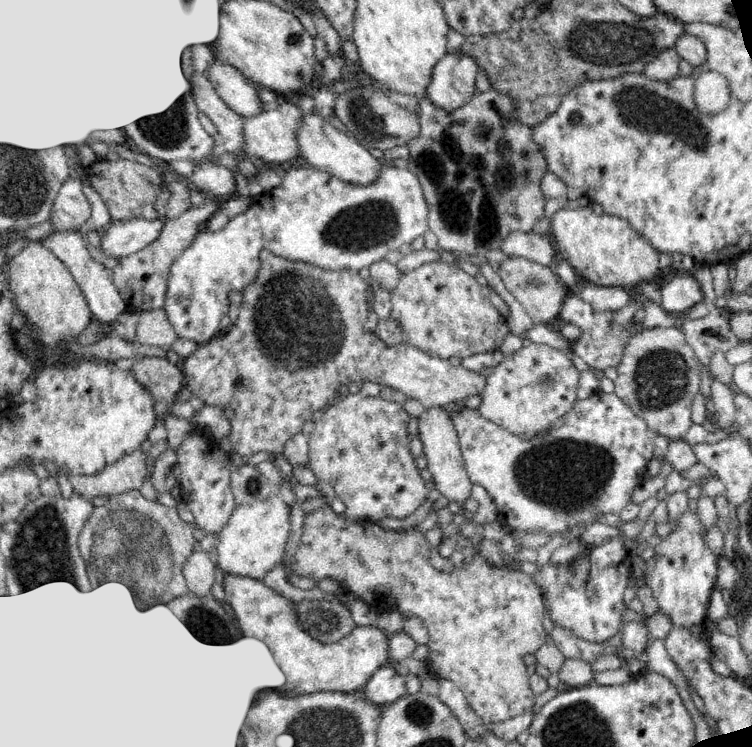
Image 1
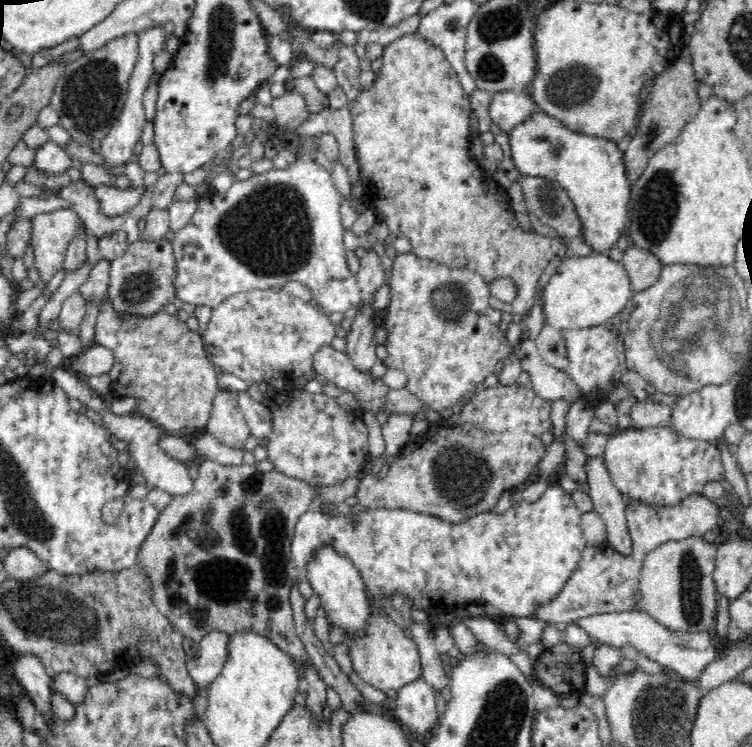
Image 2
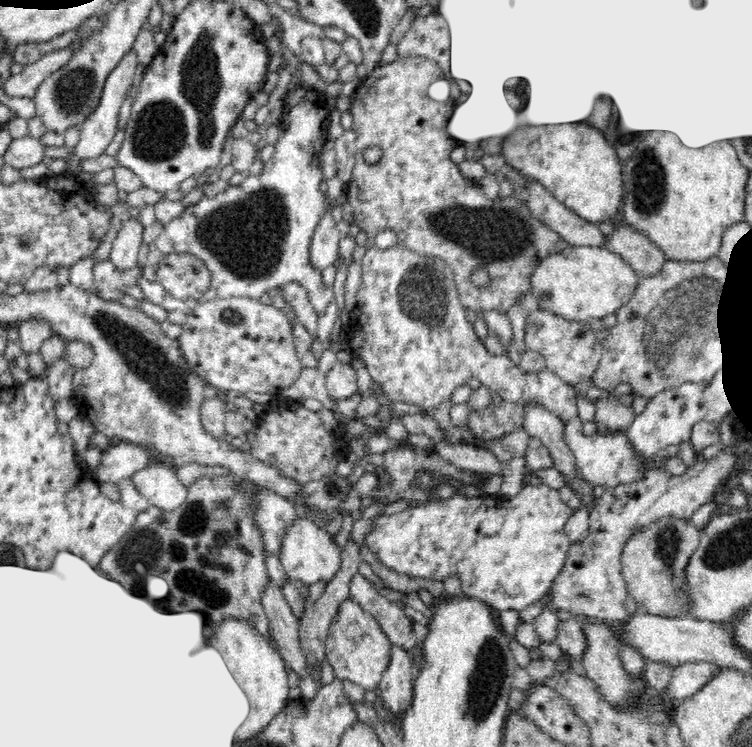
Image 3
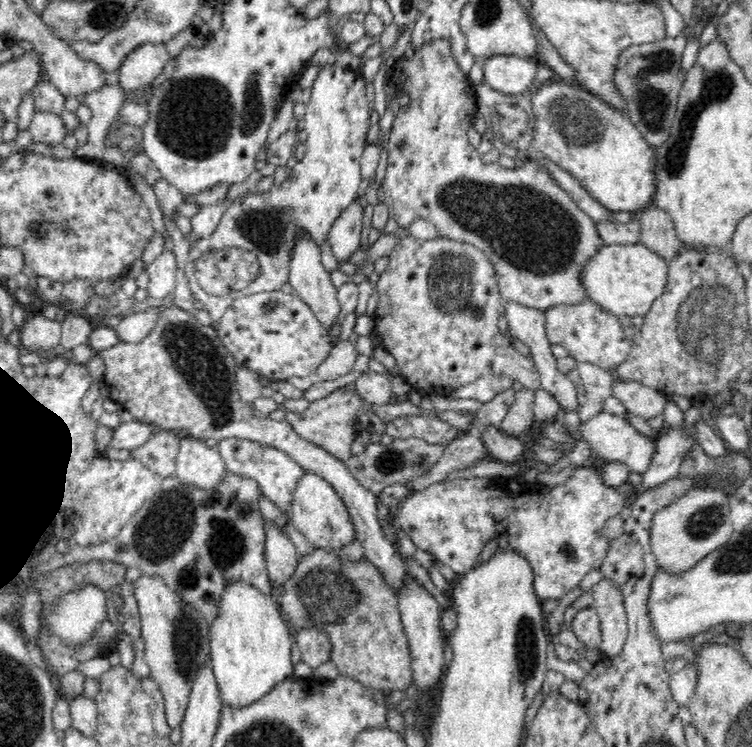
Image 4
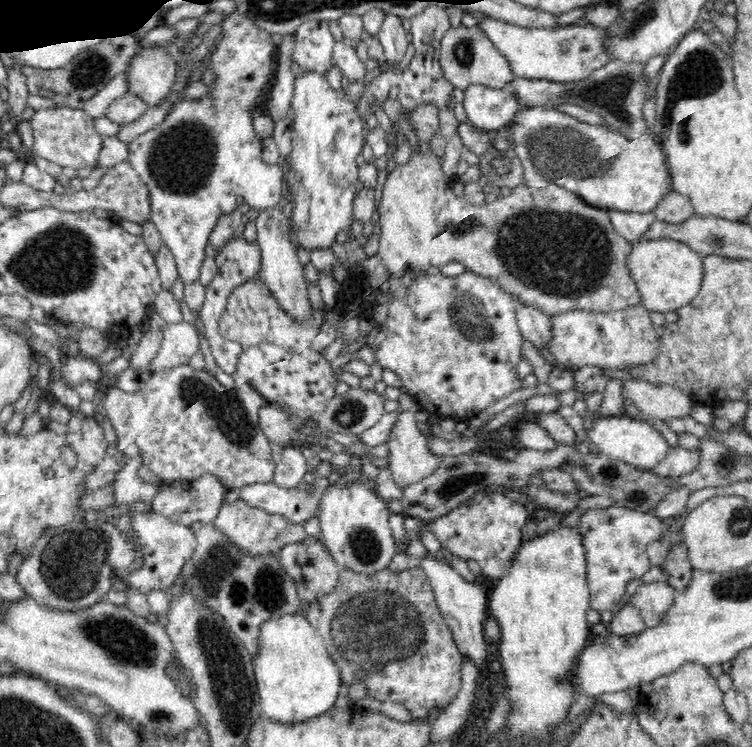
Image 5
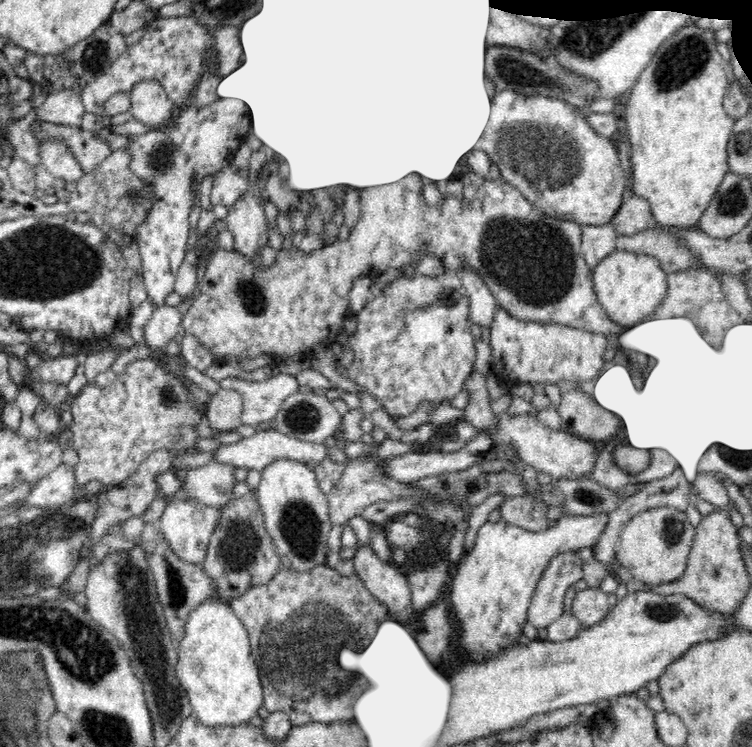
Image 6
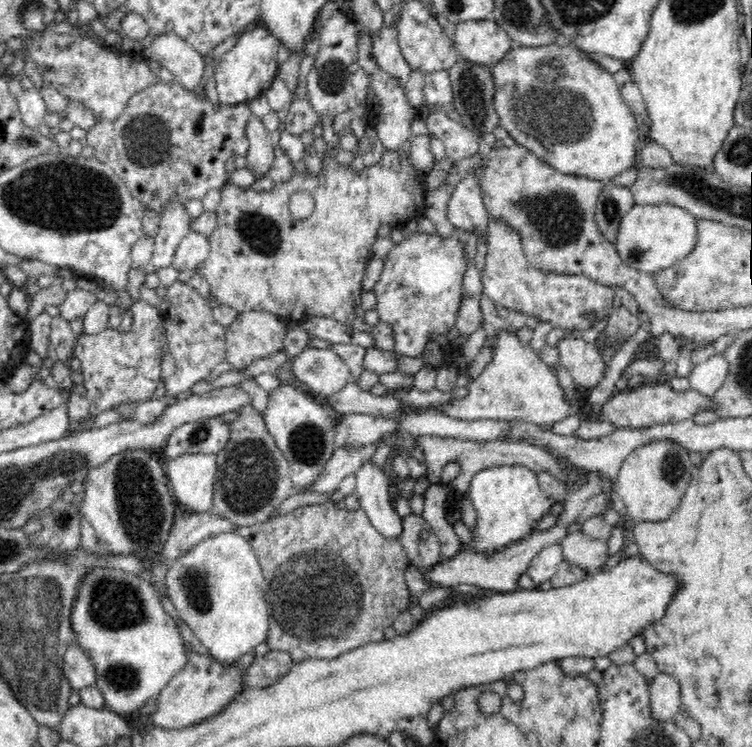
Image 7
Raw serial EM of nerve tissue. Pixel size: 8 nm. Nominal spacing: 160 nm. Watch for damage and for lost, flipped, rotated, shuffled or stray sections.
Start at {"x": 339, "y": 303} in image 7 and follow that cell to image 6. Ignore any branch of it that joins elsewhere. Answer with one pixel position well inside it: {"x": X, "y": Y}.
{"x": 536, "y": 267}

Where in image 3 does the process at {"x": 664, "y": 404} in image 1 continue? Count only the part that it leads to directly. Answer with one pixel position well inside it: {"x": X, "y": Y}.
{"x": 109, "y": 280}

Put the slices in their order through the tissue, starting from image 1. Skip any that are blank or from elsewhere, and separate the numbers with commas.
1, 2, 3, 4, 5, 6, 7

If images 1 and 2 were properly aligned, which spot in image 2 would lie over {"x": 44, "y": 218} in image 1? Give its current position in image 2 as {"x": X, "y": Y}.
{"x": 649, "y": 675}

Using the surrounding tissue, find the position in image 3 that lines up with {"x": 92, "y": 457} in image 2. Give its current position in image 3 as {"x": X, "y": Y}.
{"x": 68, "y": 472}

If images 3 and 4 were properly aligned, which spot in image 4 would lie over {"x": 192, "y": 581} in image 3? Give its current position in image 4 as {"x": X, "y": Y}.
{"x": 208, "y": 560}

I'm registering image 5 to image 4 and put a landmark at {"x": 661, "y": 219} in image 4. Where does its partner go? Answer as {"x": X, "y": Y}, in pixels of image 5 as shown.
{"x": 675, "y": 218}

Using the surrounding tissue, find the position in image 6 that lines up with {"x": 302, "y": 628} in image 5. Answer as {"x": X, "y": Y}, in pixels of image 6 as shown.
{"x": 233, "y": 639}

